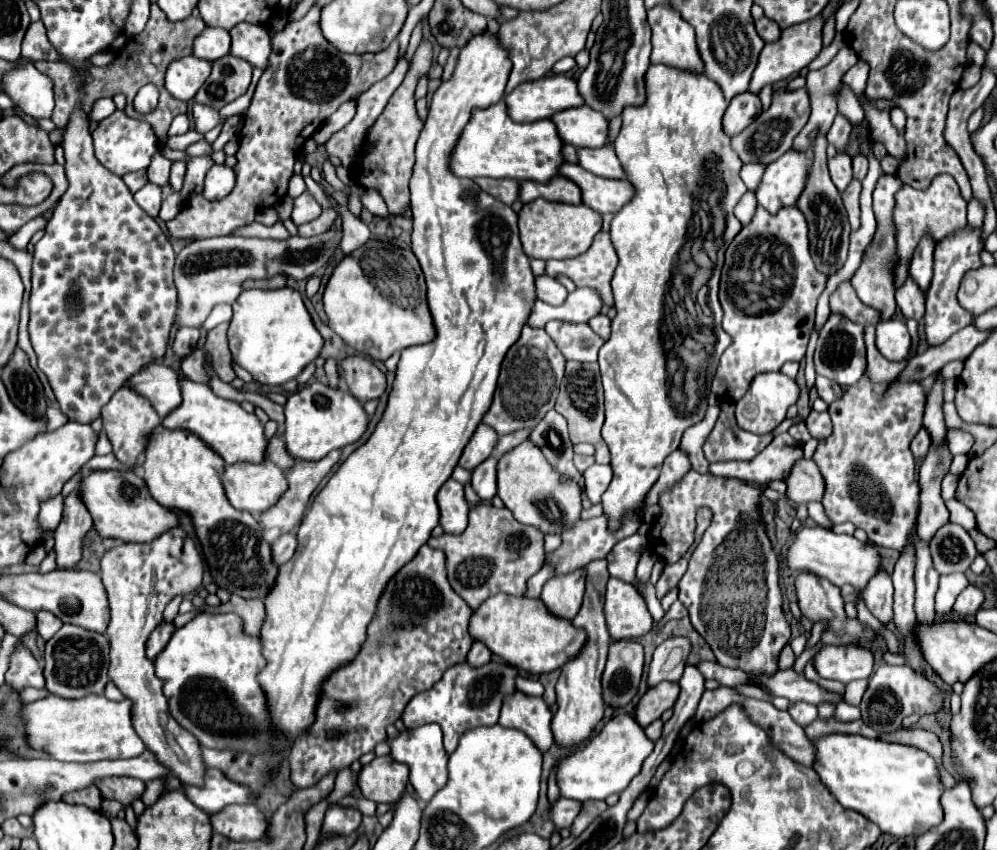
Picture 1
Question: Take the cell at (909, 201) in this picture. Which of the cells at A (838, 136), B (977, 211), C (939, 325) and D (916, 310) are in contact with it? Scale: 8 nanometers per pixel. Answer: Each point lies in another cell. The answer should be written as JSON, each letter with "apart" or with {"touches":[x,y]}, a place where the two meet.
{"A":"apart","B":{"touches":[966,212]},"C":{"touches":[951,233]},"D":{"touches":[903,281]}}

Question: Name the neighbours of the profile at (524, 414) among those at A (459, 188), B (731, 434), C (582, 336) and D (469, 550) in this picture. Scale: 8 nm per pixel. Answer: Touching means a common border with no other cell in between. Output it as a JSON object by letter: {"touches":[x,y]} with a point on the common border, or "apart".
{"A":{"touches":[499,371]},"B":"apart","C":{"touches":[555,344]},"D":"apart"}

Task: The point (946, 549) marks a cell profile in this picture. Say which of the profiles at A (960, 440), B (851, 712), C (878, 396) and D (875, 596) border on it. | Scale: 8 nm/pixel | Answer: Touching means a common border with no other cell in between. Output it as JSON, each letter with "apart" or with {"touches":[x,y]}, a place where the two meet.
{"A":"apart","B":"apart","C":{"touches":[932,560]},"D":"apart"}

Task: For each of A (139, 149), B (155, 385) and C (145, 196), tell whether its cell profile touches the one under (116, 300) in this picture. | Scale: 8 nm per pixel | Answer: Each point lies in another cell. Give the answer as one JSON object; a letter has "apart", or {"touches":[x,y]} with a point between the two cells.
{"A":{"touches":[99,160]},"B":{"touches":[139,370]},"C":{"touches":[140,208]}}

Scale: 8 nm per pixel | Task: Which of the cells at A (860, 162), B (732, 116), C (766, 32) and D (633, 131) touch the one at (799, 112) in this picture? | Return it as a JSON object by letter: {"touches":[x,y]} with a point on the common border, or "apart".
{"A":"apart","B":{"touches":[748,124]},"C":"apart","D":{"touches":[735,152]}}

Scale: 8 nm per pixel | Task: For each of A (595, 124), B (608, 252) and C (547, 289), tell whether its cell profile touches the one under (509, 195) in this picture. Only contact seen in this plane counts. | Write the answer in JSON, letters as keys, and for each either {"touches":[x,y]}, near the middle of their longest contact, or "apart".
{"A":"apart","B":"apart","C":"apart"}

